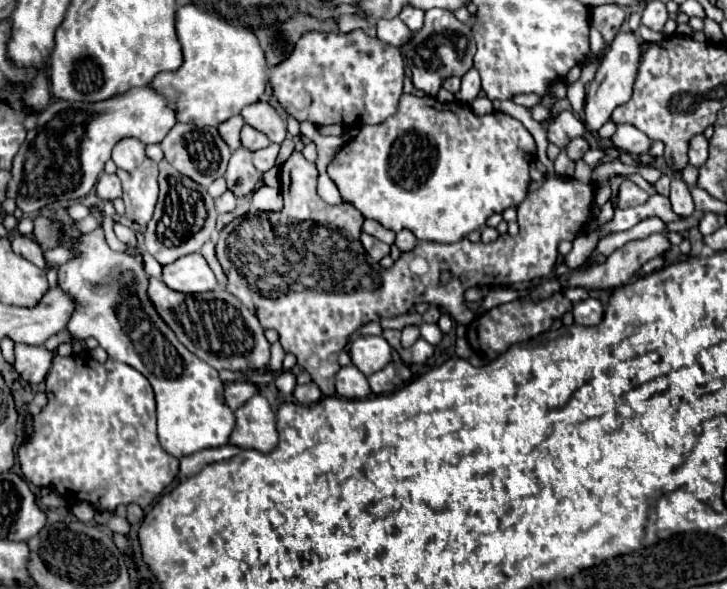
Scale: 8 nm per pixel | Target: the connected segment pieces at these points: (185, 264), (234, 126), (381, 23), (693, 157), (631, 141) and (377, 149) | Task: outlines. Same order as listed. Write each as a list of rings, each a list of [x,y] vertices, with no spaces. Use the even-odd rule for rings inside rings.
[[[201,253],[185,255],[177,263],[163,267],[163,281],[181,293],[205,293],[217,287],[217,279]]]
[[[235,115],[233,119],[225,121],[219,125],[219,131],[221,131],[221,137],[225,139],[225,143],[231,147],[231,151],[239,149],[241,147],[241,127],[243,127],[243,119],[241,115]]]
[[[379,19],[377,21],[377,37],[389,45],[401,47],[411,39],[411,29],[401,19]]]
[[[703,135],[693,137],[689,143],[689,163],[699,169],[707,161],[707,155],[707,139]]]
[[[617,125],[617,131],[613,133],[611,141],[619,151],[625,151],[631,155],[645,153],[651,145],[651,139],[639,129],[635,129],[633,125]]]
[[[403,95],[397,115],[393,115],[393,119],[387,119],[381,125],[363,125],[359,135],[355,139],[351,139],[349,143],[343,145],[343,149],[333,157],[333,161],[327,167],[327,173],[331,177],[331,181],[337,185],[341,197],[351,203],[355,209],[361,211],[361,215],[365,219],[375,219],[377,223],[381,223],[385,229],[391,231],[401,231],[401,229],[409,229],[419,241],[437,241],[437,243],[455,243],[461,241],[463,237],[467,237],[471,231],[477,231],[479,227],[485,225],[487,217],[491,217],[493,213],[503,213],[507,207],[517,207],[525,195],[527,195],[527,185],[529,185],[529,161],[535,157],[535,141],[531,137],[531,133],[513,117],[493,111],[489,115],[475,115],[469,107],[459,105],[459,103],[439,103],[435,97],[429,95]]]

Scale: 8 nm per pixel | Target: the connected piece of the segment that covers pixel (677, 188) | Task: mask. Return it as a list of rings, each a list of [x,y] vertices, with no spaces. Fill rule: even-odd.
[[[681,177],[671,179],[671,195],[669,195],[669,199],[671,199],[673,211],[677,211],[677,215],[681,215],[681,217],[689,217],[695,211],[689,187]]]

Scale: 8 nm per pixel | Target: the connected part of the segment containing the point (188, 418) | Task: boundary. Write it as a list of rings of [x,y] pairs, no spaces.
[[[91,205],[89,213],[99,221],[99,227],[93,229],[91,233],[79,235],[79,237],[69,237],[67,249],[73,253],[73,259],[67,263],[59,265],[57,273],[57,283],[59,287],[75,301],[75,309],[67,321],[67,331],[77,337],[77,339],[87,339],[95,337],[99,345],[109,353],[111,359],[121,361],[137,369],[147,377],[155,391],[157,399],[157,433],[159,433],[159,443],[161,447],[181,459],[183,455],[197,453],[205,447],[219,447],[229,441],[231,429],[235,425],[233,411],[225,407],[223,399],[223,383],[213,367],[209,367],[205,361],[197,359],[171,331],[171,327],[159,317],[155,305],[151,303],[147,295],[149,287],[149,275],[145,273],[143,267],[143,257],[139,253],[125,253],[125,251],[113,251],[109,249],[103,233],[103,213],[101,207]]]

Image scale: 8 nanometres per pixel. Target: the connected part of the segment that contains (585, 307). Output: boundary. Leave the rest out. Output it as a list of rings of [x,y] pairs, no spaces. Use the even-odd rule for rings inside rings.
[[[587,297],[573,305],[573,317],[577,325],[597,325],[603,319],[603,305],[601,301]]]

